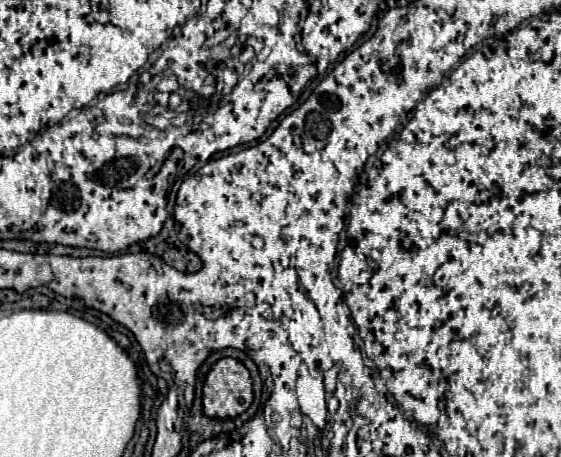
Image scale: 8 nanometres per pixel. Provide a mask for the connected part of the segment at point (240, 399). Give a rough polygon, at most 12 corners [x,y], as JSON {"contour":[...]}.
{"contour":[[219,359],[203,383],[207,417],[235,417],[253,401],[251,375]]}

